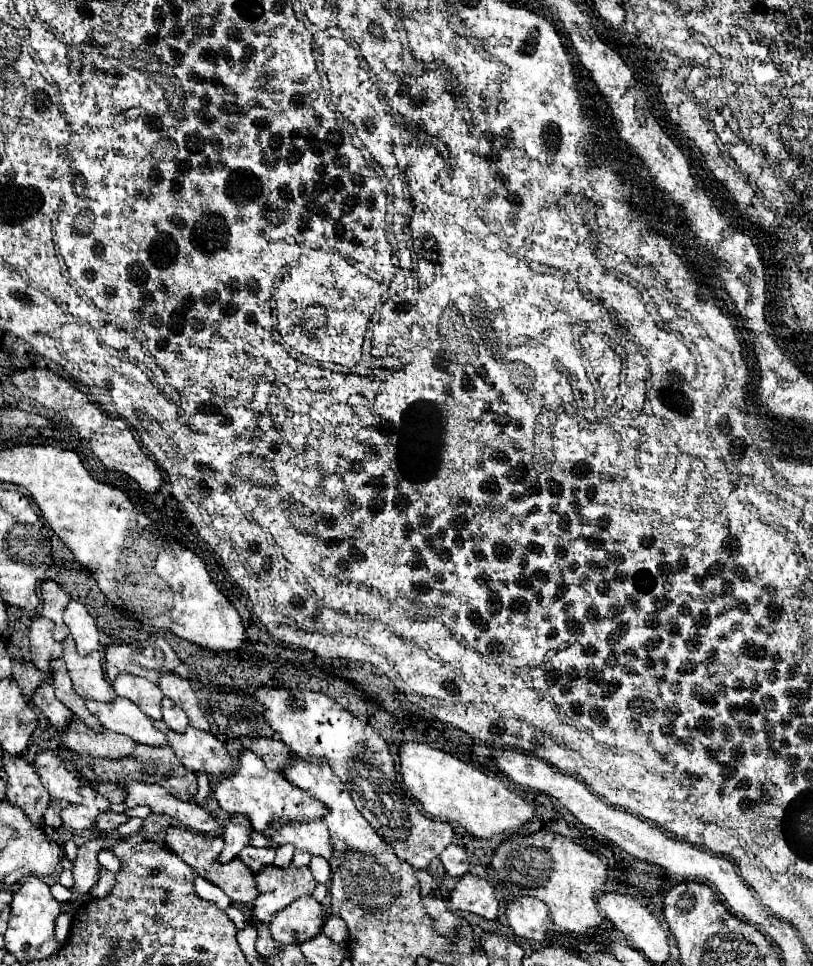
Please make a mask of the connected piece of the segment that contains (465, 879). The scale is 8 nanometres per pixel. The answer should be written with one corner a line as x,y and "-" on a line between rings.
465,874
459,878
457,886
451,892
449,908
467,910
487,920
495,920
499,914
499,900
497,900
495,888
485,878

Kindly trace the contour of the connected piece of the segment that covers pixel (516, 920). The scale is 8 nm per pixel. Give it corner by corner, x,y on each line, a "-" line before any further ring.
515,898
507,902
507,920
521,938
543,942
549,930
549,908
537,898

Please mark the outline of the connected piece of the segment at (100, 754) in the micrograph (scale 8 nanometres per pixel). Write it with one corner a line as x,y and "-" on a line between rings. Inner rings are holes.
73,718
67,732
61,734
61,742
65,748
77,752
79,756
93,756
93,758
107,758
107,760
121,760
133,756
137,742
129,736
115,734
109,730
95,732
81,720

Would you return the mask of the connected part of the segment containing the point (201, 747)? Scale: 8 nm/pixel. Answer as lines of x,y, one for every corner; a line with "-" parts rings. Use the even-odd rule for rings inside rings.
163,720
157,722
157,728
167,734
171,748
185,768
193,772
205,772
209,776
223,776
237,768
237,754
233,754
227,742
219,740
217,736
191,726
183,734
177,734
169,730

